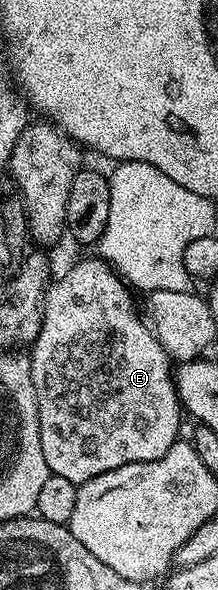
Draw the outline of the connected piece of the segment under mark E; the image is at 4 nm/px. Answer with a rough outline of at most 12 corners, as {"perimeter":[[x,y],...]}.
{"perimeter":[[99,257],[30,346],[49,472],[178,442],[174,363]]}

